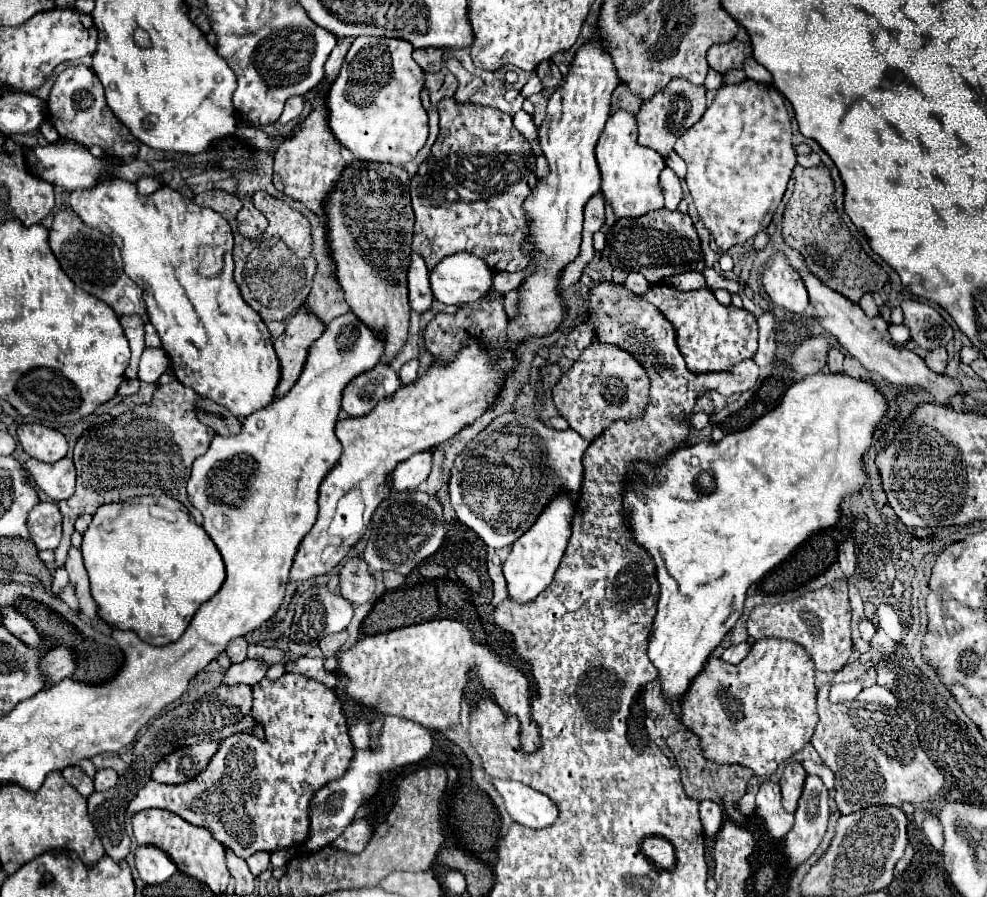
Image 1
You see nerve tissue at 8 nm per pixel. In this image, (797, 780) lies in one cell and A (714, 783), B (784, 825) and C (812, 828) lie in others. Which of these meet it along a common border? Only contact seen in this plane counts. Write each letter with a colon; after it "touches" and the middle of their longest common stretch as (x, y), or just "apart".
A: apart
B: touches (781, 801)
C: touches (800, 794)

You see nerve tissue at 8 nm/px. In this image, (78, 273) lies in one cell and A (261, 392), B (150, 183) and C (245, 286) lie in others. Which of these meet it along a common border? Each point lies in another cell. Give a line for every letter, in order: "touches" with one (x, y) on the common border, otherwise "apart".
A: touches (120, 257)
B: apart
C: apart

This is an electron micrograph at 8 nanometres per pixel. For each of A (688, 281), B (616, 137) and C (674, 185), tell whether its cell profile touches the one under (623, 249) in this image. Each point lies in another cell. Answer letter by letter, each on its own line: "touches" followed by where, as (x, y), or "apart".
A: touches (682, 272)
B: touches (640, 215)
C: touches (670, 209)

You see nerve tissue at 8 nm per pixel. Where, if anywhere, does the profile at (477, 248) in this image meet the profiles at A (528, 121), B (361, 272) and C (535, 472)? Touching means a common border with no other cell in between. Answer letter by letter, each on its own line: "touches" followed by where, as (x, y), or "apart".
A: touches (520, 132)
B: touches (413, 214)
C: apart

